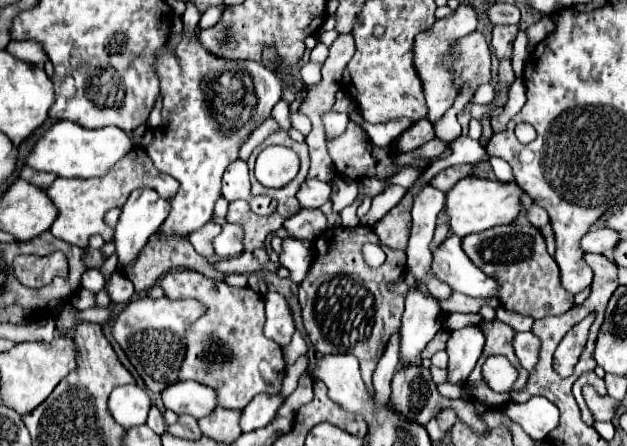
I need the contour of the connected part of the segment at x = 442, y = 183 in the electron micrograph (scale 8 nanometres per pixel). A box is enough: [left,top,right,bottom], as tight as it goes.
[429,164,475,192]

